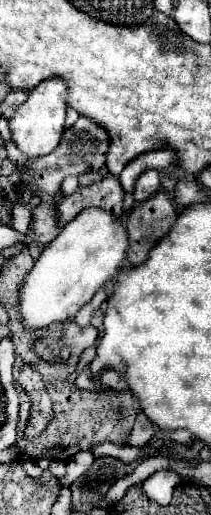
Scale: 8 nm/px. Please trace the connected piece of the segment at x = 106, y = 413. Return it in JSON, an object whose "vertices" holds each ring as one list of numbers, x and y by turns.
{"vertices":[[53,382,47,384,51,404,53,404,53,420,51,424,35,438,17,442,21,454,27,458,49,458,67,462,79,450,89,450,103,442,113,442,123,446,127,436,131,434,137,410,131,392,111,392,111,394,93,394,87,390,79,390,75,384]]}

